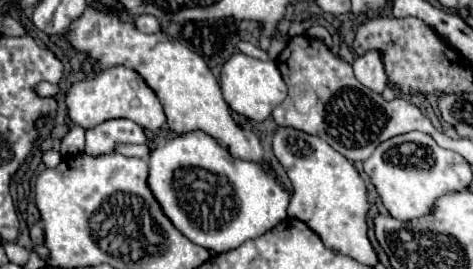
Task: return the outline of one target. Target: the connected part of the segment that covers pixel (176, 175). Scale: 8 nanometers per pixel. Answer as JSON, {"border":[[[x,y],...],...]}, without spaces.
{"border":[[[191,131],[187,135],[175,135],[163,145],[155,145],[147,157],[149,161],[149,189],[163,213],[189,241],[217,253],[233,251],[249,239],[261,237],[277,223],[287,217],[289,193],[279,185],[273,171],[263,171],[257,163],[239,161],[229,155],[229,151],[219,145],[213,137],[203,131]]]}

